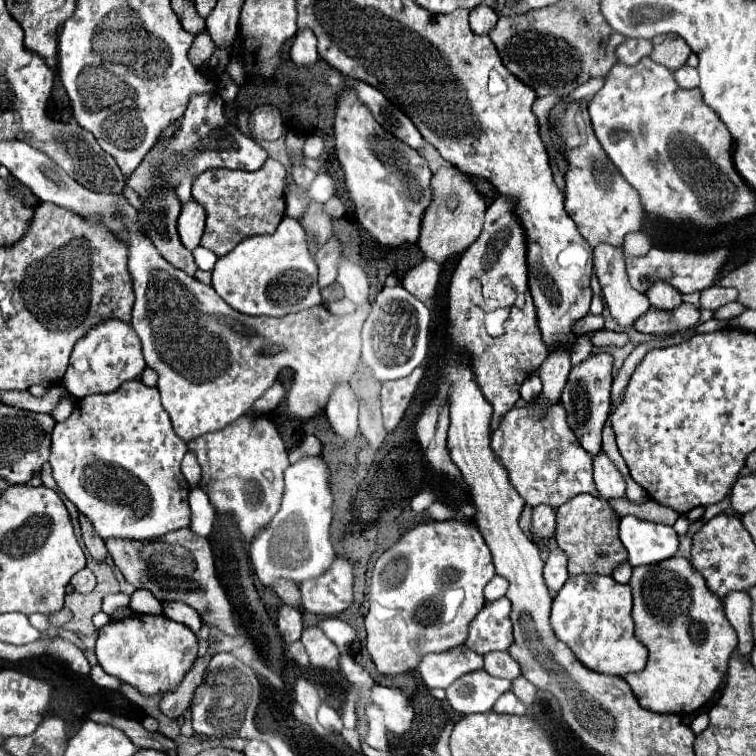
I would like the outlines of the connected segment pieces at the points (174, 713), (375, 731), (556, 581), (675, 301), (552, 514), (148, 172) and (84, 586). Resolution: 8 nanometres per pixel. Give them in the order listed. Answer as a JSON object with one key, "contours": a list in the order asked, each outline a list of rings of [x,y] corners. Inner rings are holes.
{"contours":[[[[202,656],[194,662],[194,666],[188,670],[184,680],[180,682],[176,692],[165,693],[160,702],[160,710],[171,719],[178,719],[189,709],[194,696],[194,690],[198,688],[198,682],[202,680],[202,674],[206,670],[206,662],[210,662],[210,656]]],[[[370,704],[366,708],[366,716],[368,716],[368,734],[366,734],[368,746],[372,746],[376,750],[386,750],[388,748],[388,738],[386,738],[386,730],[384,730],[382,708],[376,706],[376,704]]],[[[556,546],[550,550],[546,566],[544,566],[544,582],[552,594],[556,594],[564,582],[568,580],[568,570],[566,570],[566,554],[562,554]]],[[[656,282],[648,292],[646,292],[650,306],[658,308],[658,310],[674,310],[682,304],[682,296],[678,294],[678,290],[674,290],[672,286],[666,286],[666,282]]],[[[540,504],[532,508],[532,530],[534,530],[534,540],[542,544],[542,538],[552,538],[556,530],[556,510]]],[[[196,94],[190,98],[180,130],[170,142],[158,142],[152,152],[142,160],[142,166],[130,176],[126,188],[132,188],[138,196],[150,186],[158,186],[160,178],[166,178],[166,186],[178,186],[188,174],[202,174],[208,168],[234,168],[234,170],[258,170],[268,158],[268,152],[250,136],[244,136],[232,122],[224,118],[224,102],[218,94]]],[[[84,568],[84,570],[80,570],[80,572],[76,572],[76,574],[72,576],[70,586],[72,586],[74,592],[86,594],[86,592],[92,592],[92,590],[94,590],[96,578],[94,578],[94,574],[92,574],[88,568]]]]}

